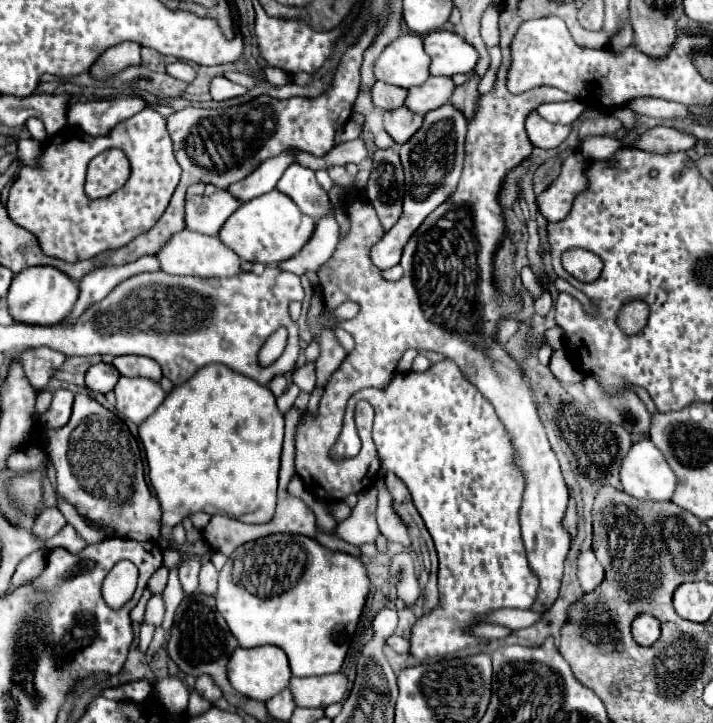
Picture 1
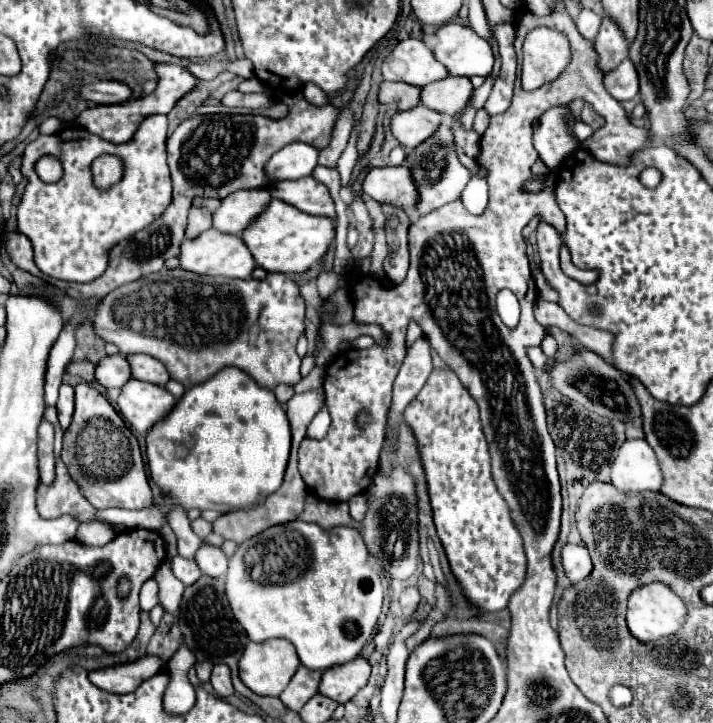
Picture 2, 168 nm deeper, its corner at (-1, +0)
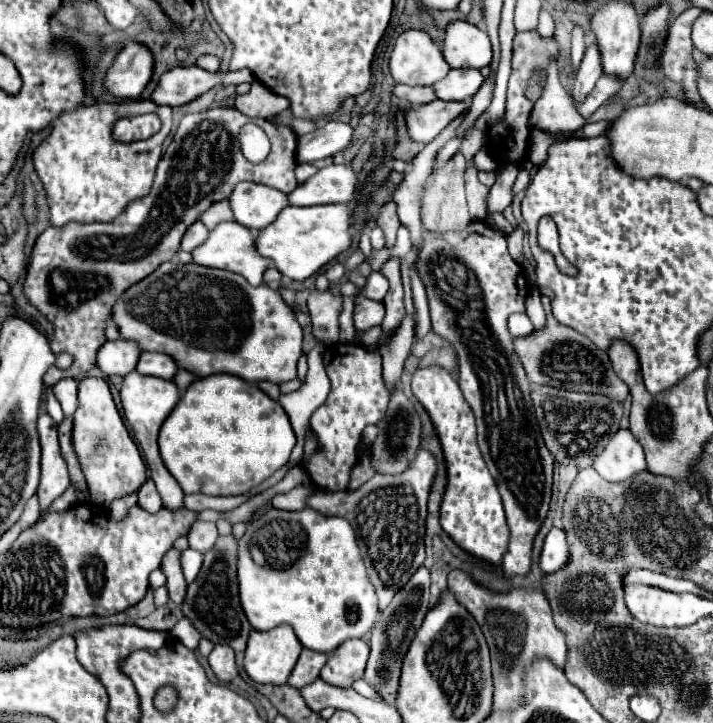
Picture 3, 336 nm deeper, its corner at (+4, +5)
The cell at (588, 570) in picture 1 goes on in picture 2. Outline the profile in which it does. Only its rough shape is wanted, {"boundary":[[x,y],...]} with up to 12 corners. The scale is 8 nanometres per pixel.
{"boundary":[[566,542],[562,566],[570,582],[592,572],[592,560],[582,544]]}

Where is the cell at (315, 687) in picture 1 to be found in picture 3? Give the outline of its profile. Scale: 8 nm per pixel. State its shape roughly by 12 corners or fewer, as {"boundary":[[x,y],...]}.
{"boundary":[[349,639],[321,669],[321,679],[351,687],[363,677],[369,647]]}

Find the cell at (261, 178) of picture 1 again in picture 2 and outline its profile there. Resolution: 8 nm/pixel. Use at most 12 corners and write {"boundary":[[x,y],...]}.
{"boundary":[[304,142],[278,150],[266,164],[276,180],[310,176],[318,150]]}

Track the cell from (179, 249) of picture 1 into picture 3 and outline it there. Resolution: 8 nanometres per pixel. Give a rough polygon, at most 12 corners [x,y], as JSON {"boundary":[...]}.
{"boundary":[[219,223],[193,253],[193,263],[227,269],[261,285],[271,261],[255,233]]}

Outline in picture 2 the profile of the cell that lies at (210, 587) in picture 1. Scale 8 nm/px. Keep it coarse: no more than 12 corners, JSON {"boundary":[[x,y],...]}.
{"boundary":[[200,544],[194,560],[204,574],[222,576],[228,558],[220,546]]}

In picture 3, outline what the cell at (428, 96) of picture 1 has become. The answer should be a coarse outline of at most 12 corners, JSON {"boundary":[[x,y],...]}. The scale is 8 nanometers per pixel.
{"boundary":[[451,69],[433,85],[441,101],[467,101],[483,83],[473,69]]}

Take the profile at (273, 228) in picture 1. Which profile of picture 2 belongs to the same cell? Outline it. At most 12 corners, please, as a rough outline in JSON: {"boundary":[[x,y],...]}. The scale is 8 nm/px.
{"boundary":[[282,200],[242,240],[266,272],[304,274],[336,230]]}

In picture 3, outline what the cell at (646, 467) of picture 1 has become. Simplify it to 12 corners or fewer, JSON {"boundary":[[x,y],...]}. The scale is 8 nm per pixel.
{"boundary":[[619,429],[593,467],[605,481],[647,469],[645,451]]}

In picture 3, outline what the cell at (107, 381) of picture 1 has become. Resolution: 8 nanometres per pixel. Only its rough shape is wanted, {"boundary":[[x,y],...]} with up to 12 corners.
{"boundary":[[107,341],[95,365],[107,377],[135,369],[141,349],[133,341]]}

